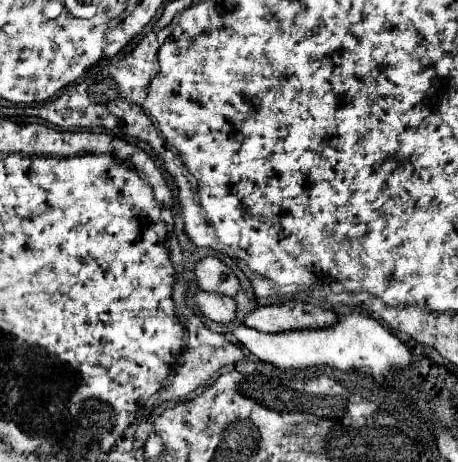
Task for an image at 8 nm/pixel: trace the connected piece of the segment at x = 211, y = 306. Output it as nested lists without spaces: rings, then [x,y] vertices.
[[[198,290],[194,294],[194,302],[200,308],[200,312],[220,324],[228,324],[234,320],[234,312],[236,312],[236,304],[230,296],[218,294],[218,292],[206,292],[206,290]]]

